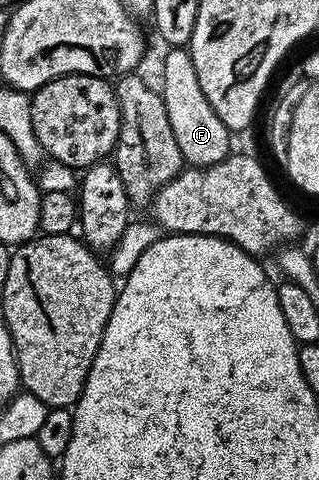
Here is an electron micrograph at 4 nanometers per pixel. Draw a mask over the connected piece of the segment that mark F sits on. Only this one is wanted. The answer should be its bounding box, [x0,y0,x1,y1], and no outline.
[161,49,231,167]

